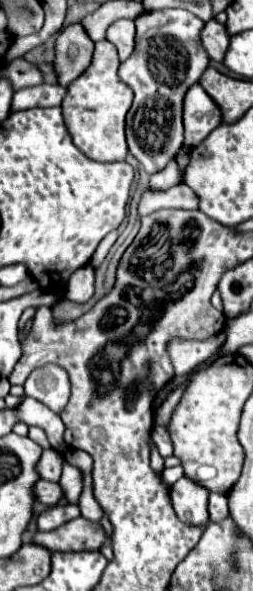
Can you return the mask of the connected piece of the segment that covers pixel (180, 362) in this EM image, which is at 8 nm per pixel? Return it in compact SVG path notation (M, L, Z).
M220 331L220 333L216 333L216 335L212 335L204 341L174 339L174 369L176 369L176 375L188 373L198 363L202 363L204 359L214 355L222 347L224 337L226 337L226 333Z

